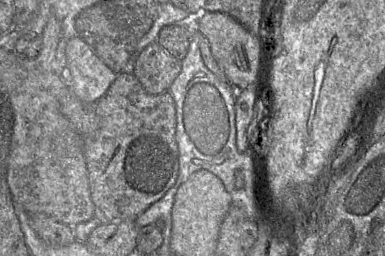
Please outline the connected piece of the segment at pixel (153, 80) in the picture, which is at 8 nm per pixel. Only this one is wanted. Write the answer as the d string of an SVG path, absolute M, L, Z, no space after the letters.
M156 42L147 45L132 64L132 74L152 95L168 91L180 70L181 60Z

